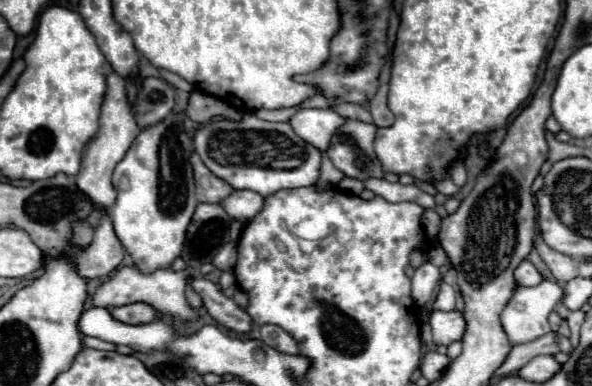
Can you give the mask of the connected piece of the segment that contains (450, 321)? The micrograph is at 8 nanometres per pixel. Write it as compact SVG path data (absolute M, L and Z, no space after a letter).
M435 310L435 312L431 312L429 324L433 324L431 326L433 340L437 344L445 344L445 346L449 346L455 340L461 340L465 334L465 328L467 328L463 312L459 312L459 310L449 310L449 312Z

